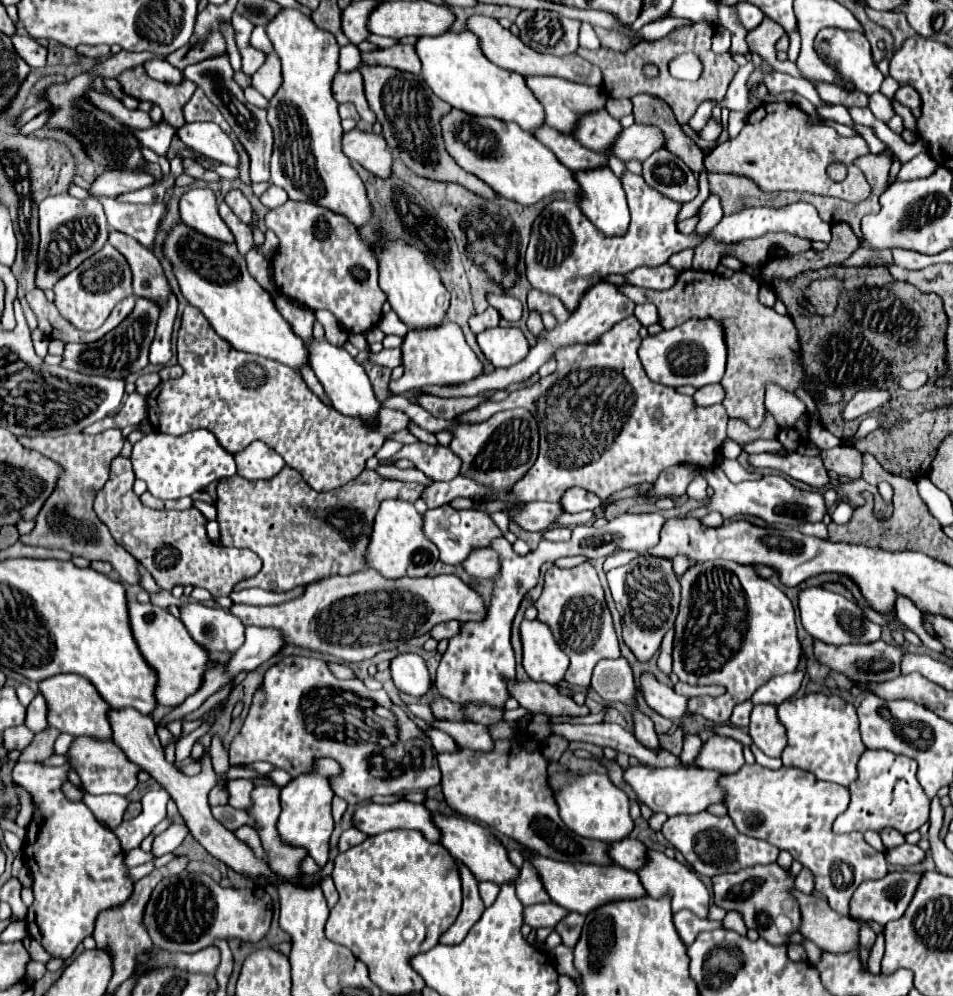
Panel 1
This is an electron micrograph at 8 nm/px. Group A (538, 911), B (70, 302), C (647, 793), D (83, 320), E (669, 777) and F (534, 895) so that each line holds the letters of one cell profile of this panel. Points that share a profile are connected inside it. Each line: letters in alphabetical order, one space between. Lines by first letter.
A
B D
C E
F

